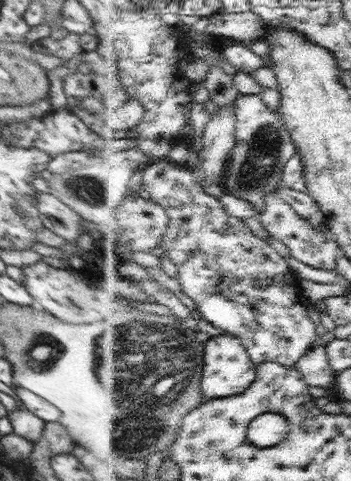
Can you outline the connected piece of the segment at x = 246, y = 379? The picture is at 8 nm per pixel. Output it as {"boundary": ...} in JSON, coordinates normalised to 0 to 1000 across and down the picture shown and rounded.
{"boundary":[[[632,690],[624,699],[587,703],[584,721],[590,759],[581,773],[578,809],[593,821],[593,832],[692,819],[724,800],[738,780],[738,765],[684,699]]]}

